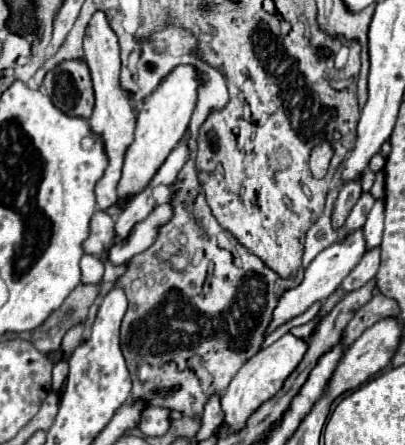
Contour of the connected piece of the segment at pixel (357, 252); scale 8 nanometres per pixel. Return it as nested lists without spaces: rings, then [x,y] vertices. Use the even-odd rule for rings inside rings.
[[[361,230],[349,234],[345,242],[333,244],[333,246],[325,248],[325,250],[305,268],[305,276],[303,276],[301,284],[295,286],[295,288],[289,288],[289,290],[285,290],[285,292],[281,294],[281,298],[279,298],[275,310],[273,310],[273,318],[271,318],[271,322],[269,322],[267,330],[265,330],[265,334],[271,334],[271,332],[277,330],[281,324],[285,324],[285,322],[289,322],[289,320],[301,316],[311,304],[315,304],[315,302],[325,302],[325,298],[329,298],[329,296],[339,288],[339,284],[343,282],[343,278],[357,266],[357,262],[363,258],[363,254],[365,254],[365,240],[363,240],[363,232],[361,232]]]

